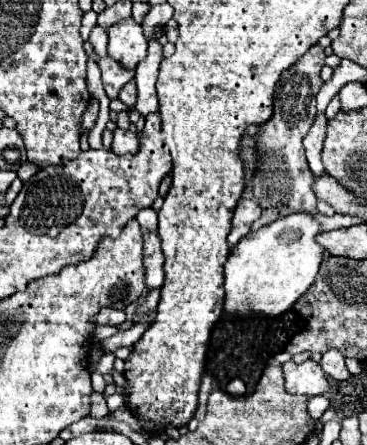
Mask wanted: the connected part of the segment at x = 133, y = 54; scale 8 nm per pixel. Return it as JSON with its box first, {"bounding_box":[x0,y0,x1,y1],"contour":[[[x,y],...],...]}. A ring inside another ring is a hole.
{"bounding_box":[108,17,148,69],"contour":[[[132,17],[108,29],[108,55],[128,69],[134,69],[146,57],[146,47],[148,41],[142,33],[142,25]]]}

